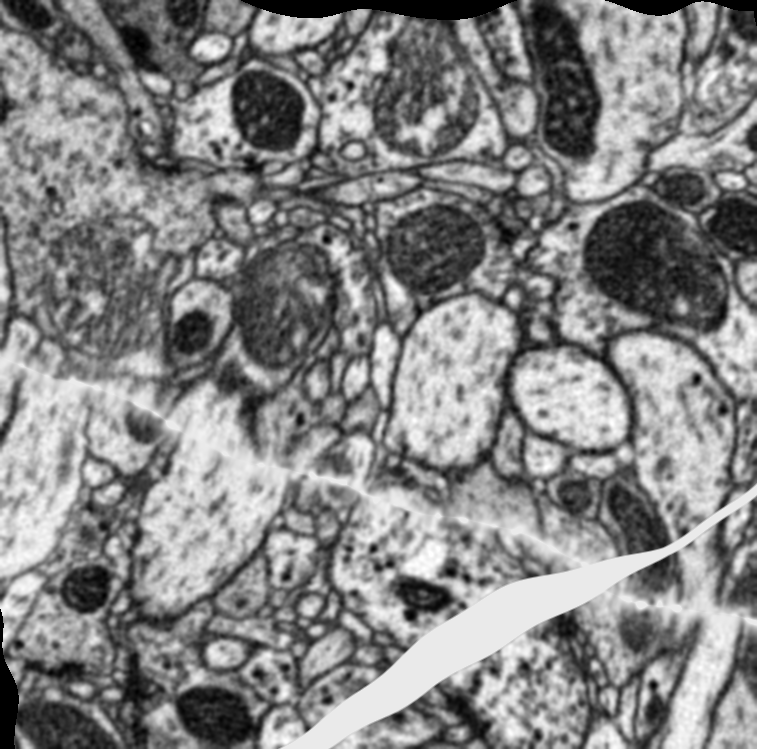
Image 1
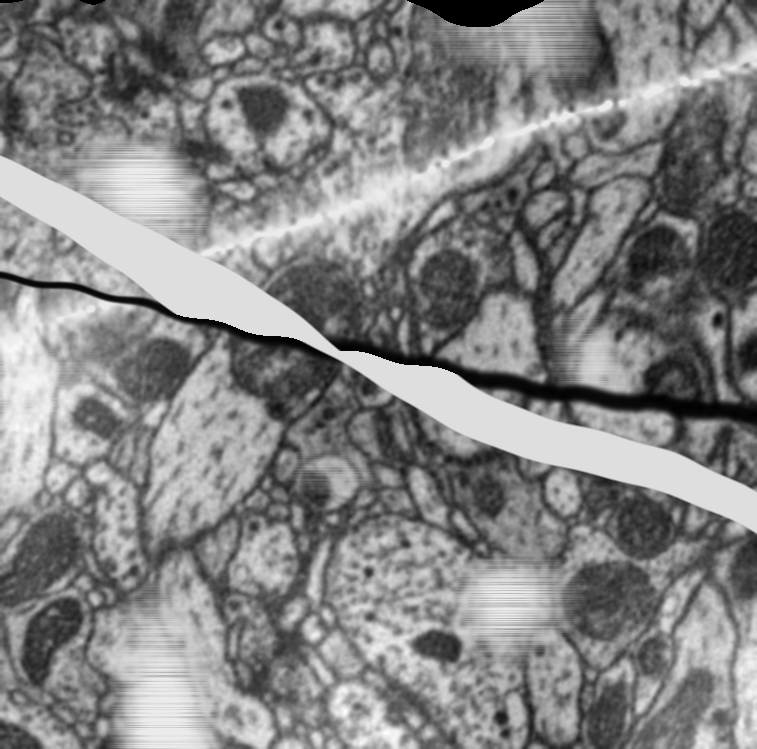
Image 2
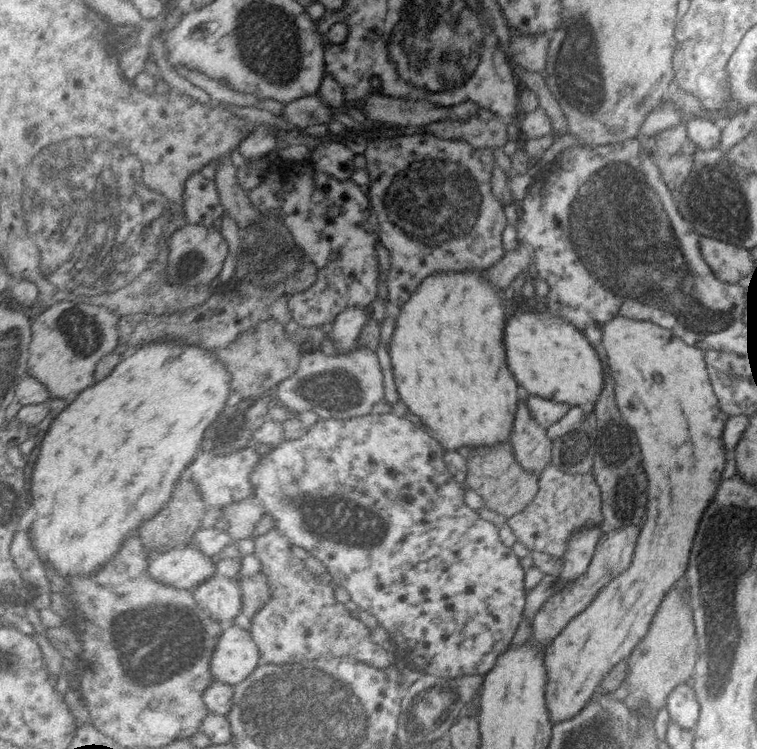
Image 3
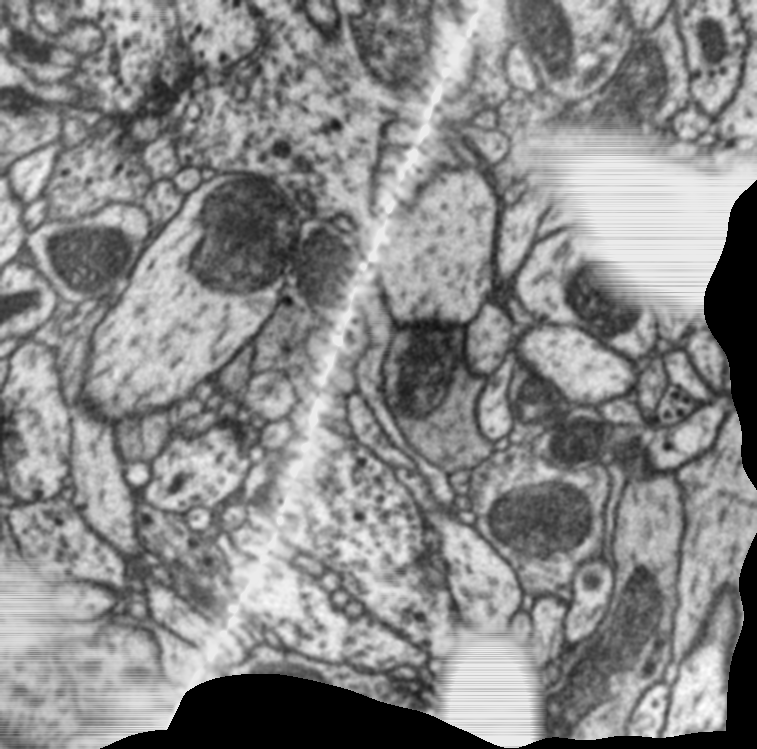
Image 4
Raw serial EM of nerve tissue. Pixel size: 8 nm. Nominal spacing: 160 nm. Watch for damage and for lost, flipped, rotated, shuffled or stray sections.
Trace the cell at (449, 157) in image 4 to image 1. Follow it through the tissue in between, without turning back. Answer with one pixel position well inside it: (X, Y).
(433, 242)

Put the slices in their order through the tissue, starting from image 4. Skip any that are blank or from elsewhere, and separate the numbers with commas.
4, 2, 1, 3

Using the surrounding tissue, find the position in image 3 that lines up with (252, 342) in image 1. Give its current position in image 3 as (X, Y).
(234, 280)

